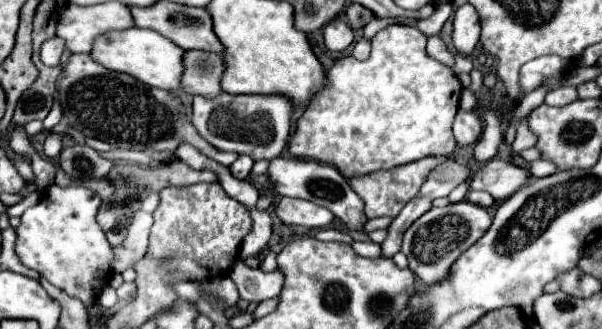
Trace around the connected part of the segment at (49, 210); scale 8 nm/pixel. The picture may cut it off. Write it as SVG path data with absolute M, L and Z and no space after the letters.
M52 183L44 193L38 205L30 207L24 215L22 215L22 223L16 229L16 253L20 257L20 261L38 271L42 277L46 277L52 285L56 285L58 289L66 291L70 297L76 297L84 303L84 307L92 307L94 301L98 299L100 291L108 285L110 277L112 277L112 259L114 259L114 251L112 245L108 243L104 231L100 229L100 225L96 223L96 213L100 209L100 195L88 187L82 185L68 185L68 187L60 187L56 183Z

